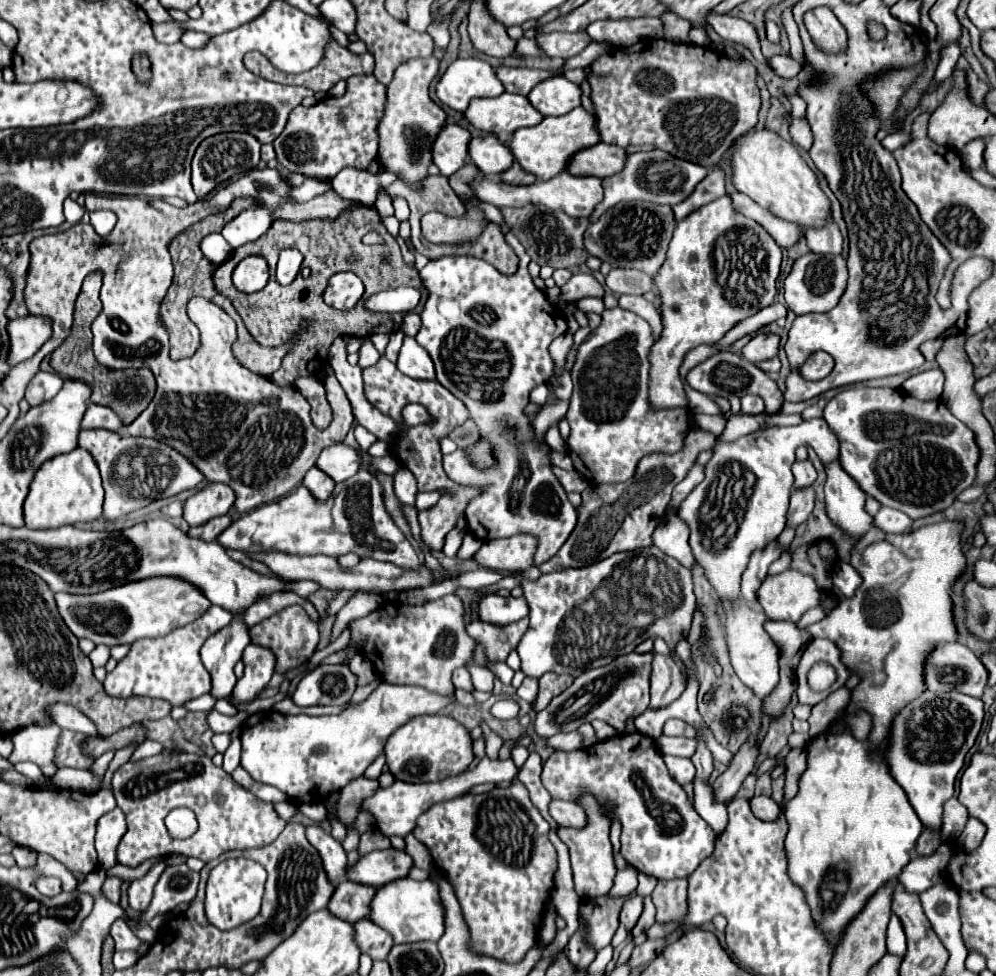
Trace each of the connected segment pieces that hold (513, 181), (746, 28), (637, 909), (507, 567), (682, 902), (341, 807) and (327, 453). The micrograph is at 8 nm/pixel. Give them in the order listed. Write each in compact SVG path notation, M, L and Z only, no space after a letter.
M513 163L507 171L503 171L499 175L499 179L507 185L531 185L531 183L535 183L535 175L523 171L517 163Z
M711 11L707 15L707 23L723 37L723 39L729 39L729 41L735 41L735 43L743 43L745 47L749 47L753 51L753 57L757 61L765 61L763 55L761 55L761 49L759 49L759 39L757 39L757 33L755 33L755 27L749 25L747 21L743 19L733 19L729 15L719 15L715 11Z
M639 895L633 897L633 899L629 899L629 901L623 905L621 915L619 915L619 929L617 929L617 933L615 933L613 941L611 941L613 947L617 947L621 941L625 941L625 937L627 937L627 935L631 933L631 929L635 927L641 911L643 911L643 899L641 899Z
M513 535L507 539L493 539L473 555L481 567L513 573L517 569L529 569L533 565L535 549L539 541L535 535Z
M687 879L659 881L651 897L657 907L657 921L681 919L687 911Z
M364 776L351 781L347 787L339 791L339 801L335 803L335 819L341 821L345 827L355 823L359 815L359 805L367 797L373 797L373 793L379 789L377 780L365 779Z
M335 443L321 451L315 467L329 475L335 483L341 483L353 477L361 463L361 451L347 447L345 443Z

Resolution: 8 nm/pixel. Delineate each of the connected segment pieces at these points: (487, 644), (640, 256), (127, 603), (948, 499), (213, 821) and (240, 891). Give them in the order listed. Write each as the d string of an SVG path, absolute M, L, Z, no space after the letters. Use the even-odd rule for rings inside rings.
M529 617L503 627L487 623L469 623L467 633L471 639L475 639L477 645L483 647L487 659L485 667L489 667L489 663L501 663L507 659L507 655L519 645L527 627L529 627Z
M647 201L619 203L611 207L597 223L589 225L585 231L585 249L589 255L611 263L611 267L631 267L647 275L655 275L665 263L667 245L673 237L675 219L667 205L655 205Z
M151 577L141 581L131 581L95 595L55 595L59 615L65 625L79 637L91 639L101 645L125 645L143 637L163 637L173 629L179 629L195 621L207 607L209 599L191 583L171 577Z
M853 387L841 391L827 403L823 419L839 439L841 467L867 495L875 497L881 505L901 509L911 519L945 511L955 503L959 493L975 483L979 449L975 445L973 431L961 423L943 401L919 401L907 393L899 393L897 389Z
M161 753L149 759L141 759L137 763L129 761L123 767L119 767L113 775L113 795L117 799L117 805L127 815L127 833L119 843L119 863L129 865L129 867L137 867L149 857L157 857L157 855L165 857L169 853L183 853L187 857L199 857L201 861L207 863L233 849L265 847L267 843L277 839L277 835L285 827L285 821L275 811L273 803L257 799L245 787L235 783L229 773L225 773L221 767L215 767L209 757L197 755L197 753L177 753L177 755ZM175 807L189 807L195 811L197 821L199 821L199 831L193 837L177 841L169 835L167 827L163 825L163 819Z
M227 859L221 861L209 875L207 881L207 897L205 897L205 915L207 921L217 928L224 930L233 929L259 913L263 885L265 885L265 871L259 863L251 859Z

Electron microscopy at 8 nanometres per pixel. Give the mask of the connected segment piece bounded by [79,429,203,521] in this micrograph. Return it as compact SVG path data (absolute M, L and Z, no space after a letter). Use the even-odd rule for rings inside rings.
M87 429L79 433L79 447L93 455L101 471L105 489L103 517L107 521L129 515L157 499L173 497L185 489L193 489L203 479L203 475L187 459L183 459L183 455L177 455L175 449L159 443L157 439L123 437L107 429Z

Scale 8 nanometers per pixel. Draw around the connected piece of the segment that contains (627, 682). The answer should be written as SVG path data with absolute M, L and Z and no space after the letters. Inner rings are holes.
M655 651L649 653L629 653L621 655L613 663L585 671L579 675L573 685L557 695L549 707L535 717L535 731L541 737L551 737L559 731L575 731L583 721L601 719L609 723L617 733L623 733L629 719L637 719L649 707L649 677L651 677L651 663ZM563 709L571 709L571 715L561 715Z

